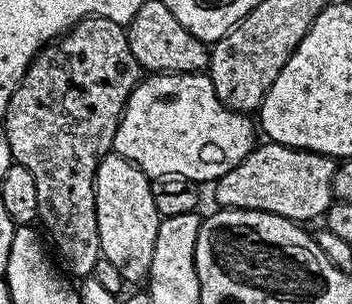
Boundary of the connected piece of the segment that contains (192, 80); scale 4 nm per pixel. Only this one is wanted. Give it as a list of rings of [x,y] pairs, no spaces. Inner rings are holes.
[[[153,73],[148,77],[142,78],[137,87],[131,93],[131,97],[125,106],[125,112],[121,115],[121,123],[117,127],[115,133],[115,141],[113,142],[113,151],[118,155],[122,155],[127,161],[134,163],[144,175],[153,179],[159,177],[167,177],[168,175],[178,175],[179,177],[187,177],[193,179],[198,185],[212,184],[218,179],[222,179],[227,173],[231,173],[231,169],[235,169],[235,165],[239,165],[239,161],[243,161],[243,157],[247,157],[253,152],[255,140],[253,140],[253,127],[255,131],[255,123],[253,123],[248,114],[231,111],[228,107],[223,106],[219,101],[219,97],[213,88],[213,82],[209,80],[208,74],[194,73],[191,75],[167,75],[164,73]]]

